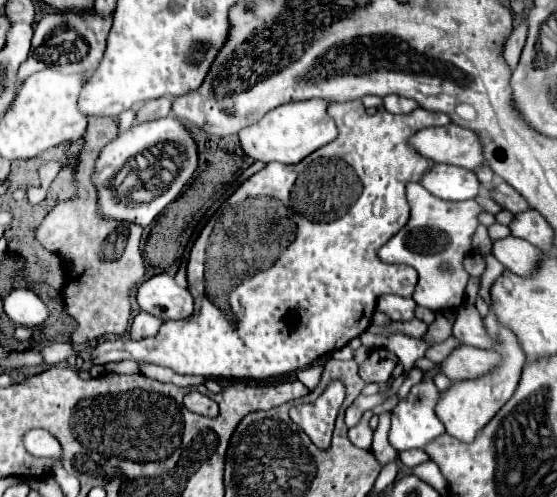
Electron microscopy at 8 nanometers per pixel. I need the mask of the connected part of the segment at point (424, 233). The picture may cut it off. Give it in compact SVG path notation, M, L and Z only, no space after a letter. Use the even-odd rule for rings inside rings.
M409 182L407 188L407 202L411 206L409 222L385 244L379 248L379 258L383 262L393 264L407 264L417 270L419 280L413 292L413 300L429 308L433 312L441 308L457 308L463 302L463 290L469 280L469 274L463 270L463 258L471 250L471 234L477 228L477 214L483 208L475 200L463 202L447 202L429 194L421 184ZM447 264L447 270L441 266Z

